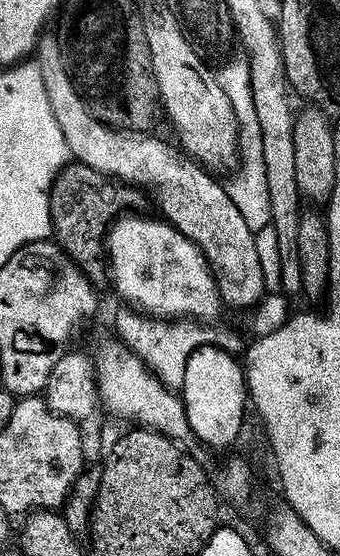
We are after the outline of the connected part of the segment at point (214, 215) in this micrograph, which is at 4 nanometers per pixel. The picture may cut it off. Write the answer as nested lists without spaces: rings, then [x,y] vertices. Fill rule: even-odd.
[[[47,37],[39,39],[37,65],[41,80],[45,80],[49,106],[53,108],[53,116],[65,136],[70,157],[132,188],[144,186],[147,190],[155,190],[158,213],[189,241],[198,244],[219,284],[219,297],[224,303],[228,307],[254,307],[265,294],[265,259],[257,256],[256,233],[245,224],[243,215],[230,199],[226,185],[222,181],[215,182],[216,175],[184,154],[182,149],[171,150],[169,143],[154,138],[154,133],[124,132],[99,122],[84,101],[84,95],[78,89],[75,91],[67,75],[67,66],[63,63],[64,47],[62,50],[57,39]]]

